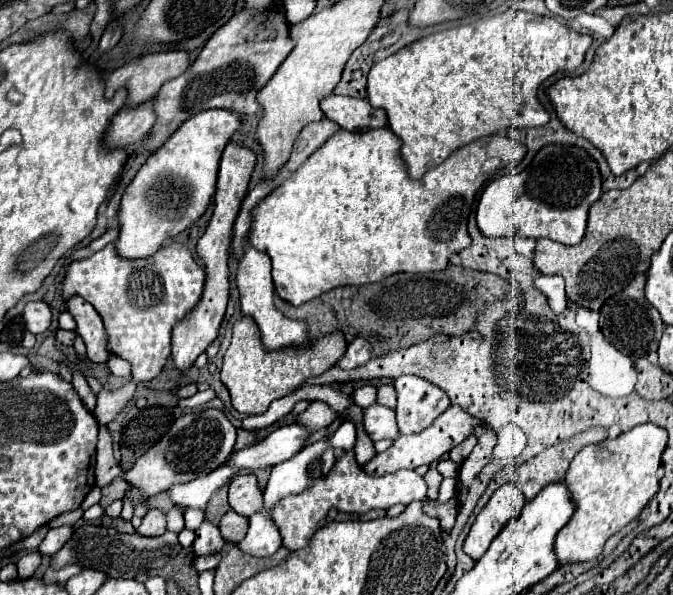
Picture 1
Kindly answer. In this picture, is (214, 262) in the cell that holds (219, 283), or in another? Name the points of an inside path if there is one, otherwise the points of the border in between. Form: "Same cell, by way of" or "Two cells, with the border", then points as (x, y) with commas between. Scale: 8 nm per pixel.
Same cell, by way of (212, 273)

